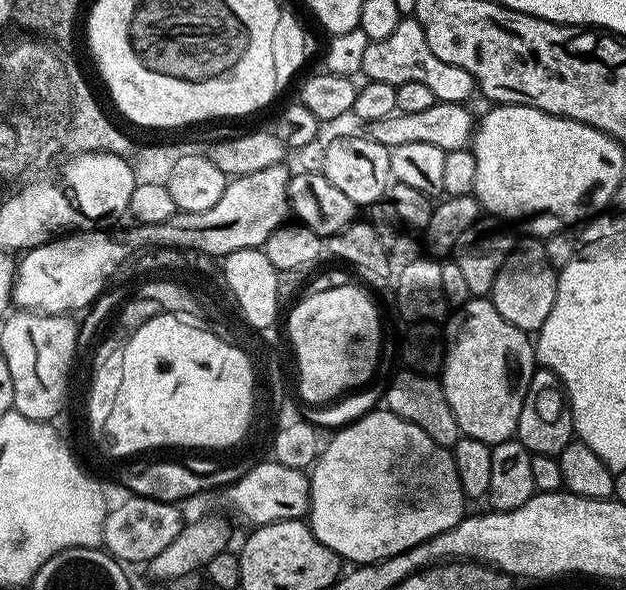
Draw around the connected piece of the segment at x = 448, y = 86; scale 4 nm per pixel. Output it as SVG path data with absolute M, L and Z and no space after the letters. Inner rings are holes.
M416 16L402 17L401 21L387 35L387 39L370 41L366 54L363 55L361 73L370 81L402 85L403 83L424 83L431 87L438 101L454 103L468 102L468 97L475 93L475 82L471 74L463 67L443 63L431 47L427 47L427 35L423 35L423 27L419 27Z

